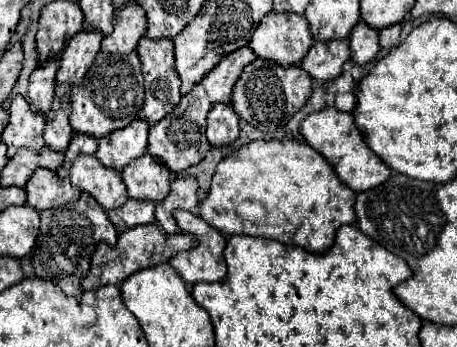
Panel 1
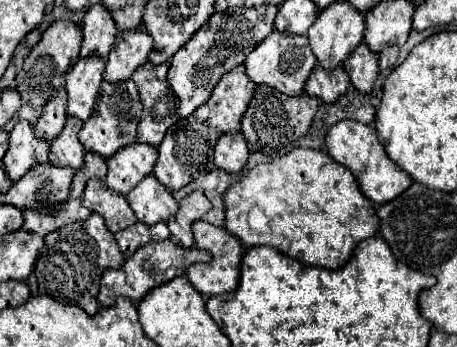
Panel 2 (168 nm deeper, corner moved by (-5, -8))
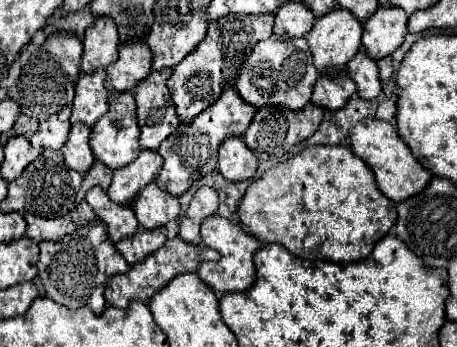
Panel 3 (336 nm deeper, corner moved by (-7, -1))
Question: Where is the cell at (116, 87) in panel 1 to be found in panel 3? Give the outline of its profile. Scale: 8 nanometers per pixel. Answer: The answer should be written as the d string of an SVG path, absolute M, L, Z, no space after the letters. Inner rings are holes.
M124 91L124 93L110 93L110 109L100 121L96 121L90 129L90 149L96 157L96 161L108 165L110 169L118 169L134 161L140 153L138 137L140 137L140 127L138 127L138 117L136 117L136 103L134 103L134 93Z

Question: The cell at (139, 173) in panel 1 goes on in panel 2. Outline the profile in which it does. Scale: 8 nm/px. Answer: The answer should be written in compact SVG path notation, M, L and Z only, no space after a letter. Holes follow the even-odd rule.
M146 176L138 188L128 192L126 198L136 218L146 226L166 222L170 216L174 216L174 212L178 212L178 202L154 176Z

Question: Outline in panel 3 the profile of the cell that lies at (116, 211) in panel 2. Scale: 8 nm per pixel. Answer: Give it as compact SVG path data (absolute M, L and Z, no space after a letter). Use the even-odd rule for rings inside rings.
M92 187L86 195L86 201L94 209L94 213L106 223L108 235L114 243L124 237L130 237L136 231L138 221L132 213L132 207L112 201L102 187Z

